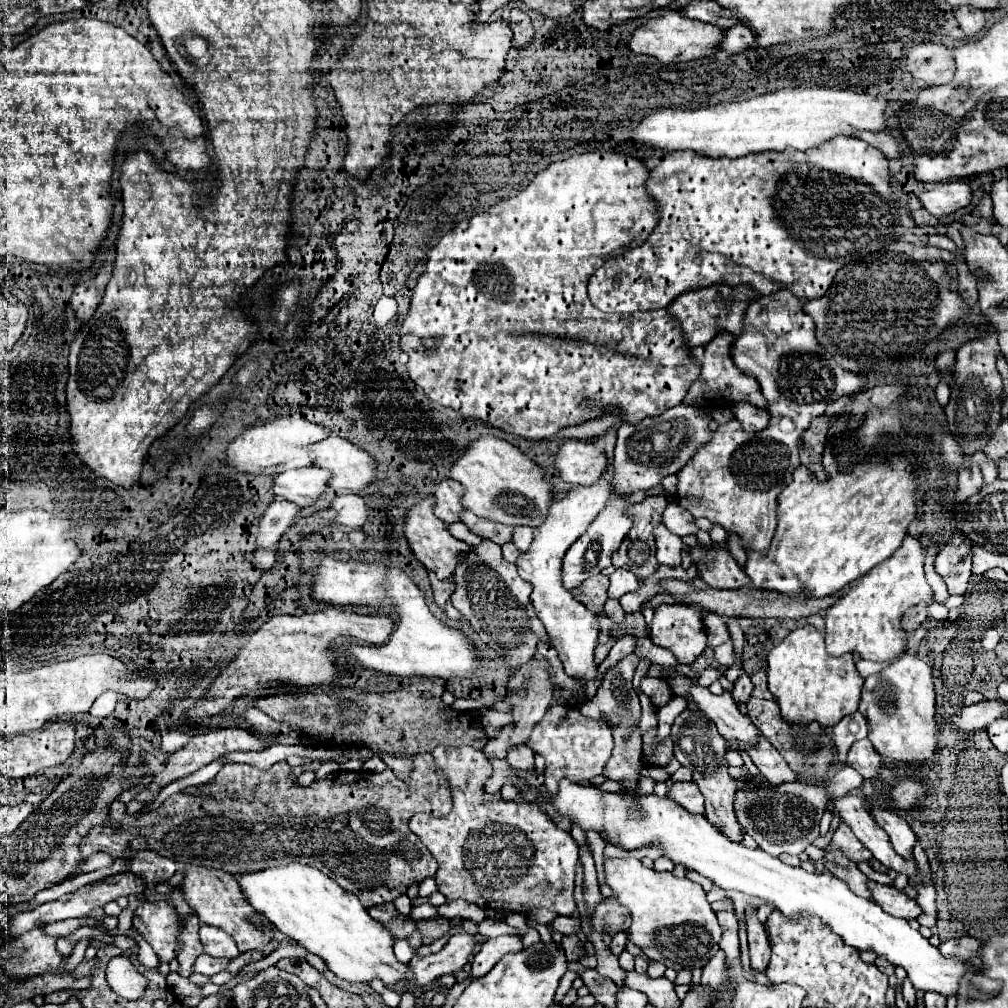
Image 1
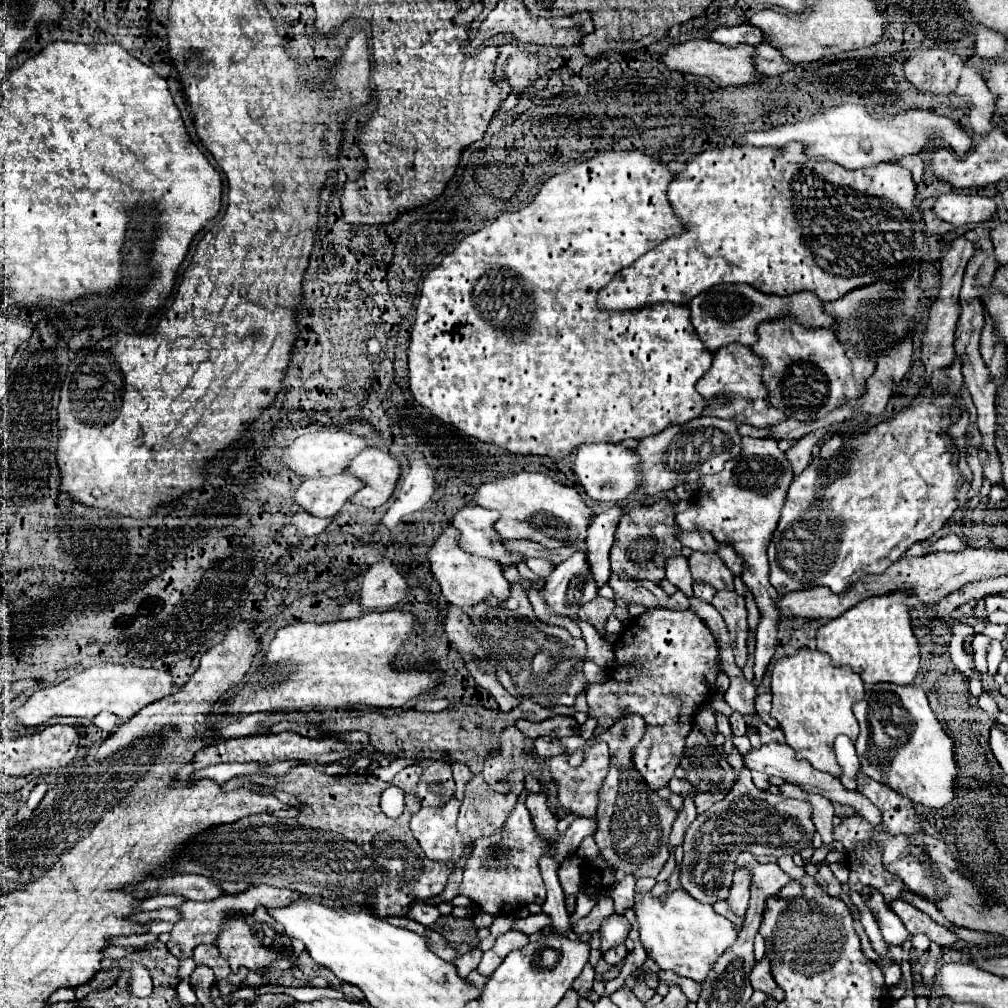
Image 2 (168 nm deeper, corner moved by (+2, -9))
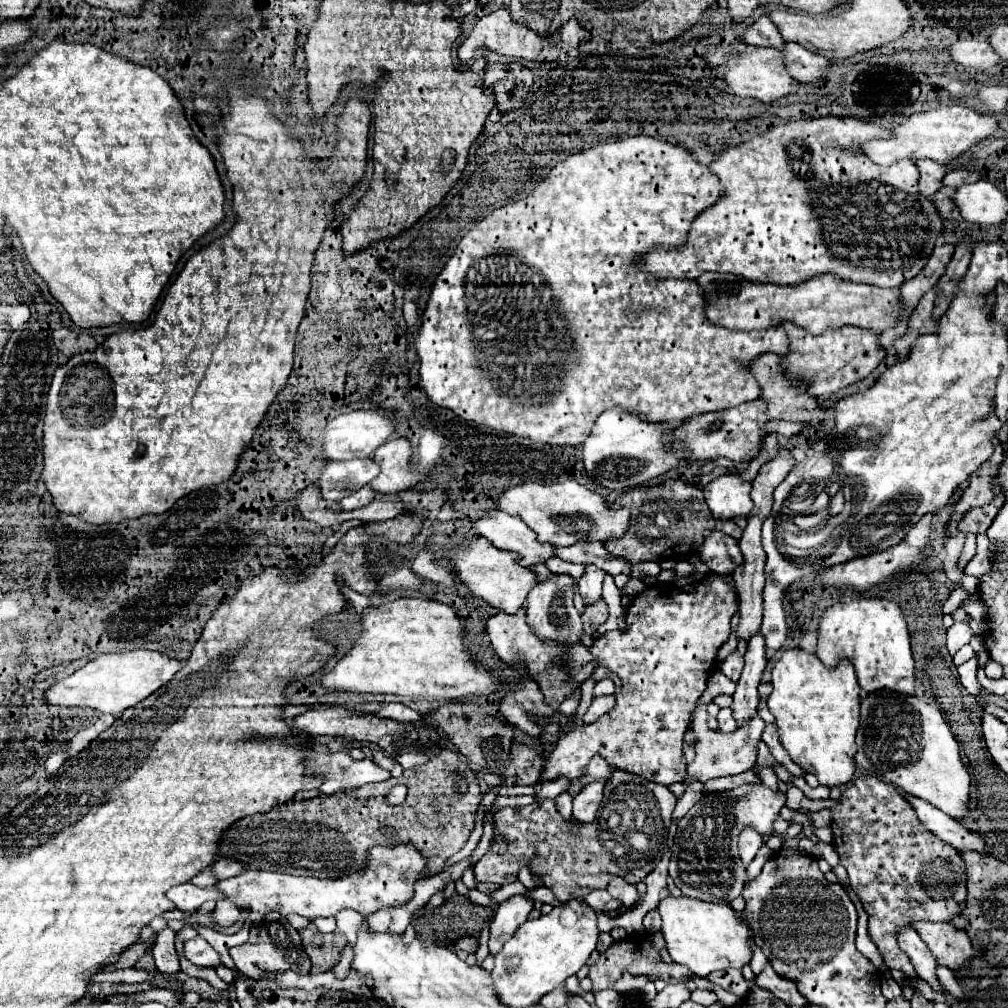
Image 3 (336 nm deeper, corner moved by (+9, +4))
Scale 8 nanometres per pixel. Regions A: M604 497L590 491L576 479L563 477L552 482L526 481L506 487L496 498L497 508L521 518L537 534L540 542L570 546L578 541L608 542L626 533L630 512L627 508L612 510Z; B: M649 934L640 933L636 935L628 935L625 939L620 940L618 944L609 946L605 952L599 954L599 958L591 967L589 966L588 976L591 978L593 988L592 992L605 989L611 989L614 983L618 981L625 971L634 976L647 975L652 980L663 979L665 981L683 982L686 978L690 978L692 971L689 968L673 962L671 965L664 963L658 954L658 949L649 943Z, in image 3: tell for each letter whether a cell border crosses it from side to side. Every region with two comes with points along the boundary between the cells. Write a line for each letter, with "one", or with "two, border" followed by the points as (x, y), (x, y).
A: one
B: one

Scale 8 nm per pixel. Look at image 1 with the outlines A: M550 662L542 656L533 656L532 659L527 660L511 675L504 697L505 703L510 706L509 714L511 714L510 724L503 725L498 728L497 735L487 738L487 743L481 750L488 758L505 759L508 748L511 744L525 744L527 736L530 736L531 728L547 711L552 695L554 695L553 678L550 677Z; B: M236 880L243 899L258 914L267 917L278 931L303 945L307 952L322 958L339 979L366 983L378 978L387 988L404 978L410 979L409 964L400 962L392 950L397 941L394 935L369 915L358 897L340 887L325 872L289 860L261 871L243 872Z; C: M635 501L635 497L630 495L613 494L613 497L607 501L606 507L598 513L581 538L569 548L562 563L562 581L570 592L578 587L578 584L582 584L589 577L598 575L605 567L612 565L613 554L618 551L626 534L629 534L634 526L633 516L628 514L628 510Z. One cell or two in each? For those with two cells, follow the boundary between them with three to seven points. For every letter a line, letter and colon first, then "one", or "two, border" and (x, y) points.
A: one
B: one
C: one

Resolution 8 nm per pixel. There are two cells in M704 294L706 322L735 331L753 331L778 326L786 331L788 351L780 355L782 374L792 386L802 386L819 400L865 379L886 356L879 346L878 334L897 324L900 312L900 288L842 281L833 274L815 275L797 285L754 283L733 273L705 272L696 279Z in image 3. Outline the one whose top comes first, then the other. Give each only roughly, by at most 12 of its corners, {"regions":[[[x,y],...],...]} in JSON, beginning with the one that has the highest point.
{"regions":[[[705,272],[706,322],[808,333],[897,324],[900,288]],[[789,321],[782,374],[819,400],[886,356],[872,329]]]}

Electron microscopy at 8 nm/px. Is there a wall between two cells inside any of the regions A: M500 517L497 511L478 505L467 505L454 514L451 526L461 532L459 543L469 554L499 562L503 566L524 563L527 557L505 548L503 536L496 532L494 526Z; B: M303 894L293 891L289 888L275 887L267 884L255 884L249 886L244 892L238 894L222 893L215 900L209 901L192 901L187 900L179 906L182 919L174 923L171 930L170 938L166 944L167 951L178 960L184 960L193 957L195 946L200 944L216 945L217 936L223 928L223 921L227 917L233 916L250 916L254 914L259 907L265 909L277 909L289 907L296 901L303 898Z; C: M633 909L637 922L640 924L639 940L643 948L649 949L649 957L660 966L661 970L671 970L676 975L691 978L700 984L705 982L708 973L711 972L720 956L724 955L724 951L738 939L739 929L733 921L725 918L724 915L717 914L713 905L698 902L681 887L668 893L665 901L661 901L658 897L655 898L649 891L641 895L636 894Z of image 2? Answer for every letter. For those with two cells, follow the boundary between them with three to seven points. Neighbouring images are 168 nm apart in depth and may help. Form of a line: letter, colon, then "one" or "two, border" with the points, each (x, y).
A: one
B: one
C: one

